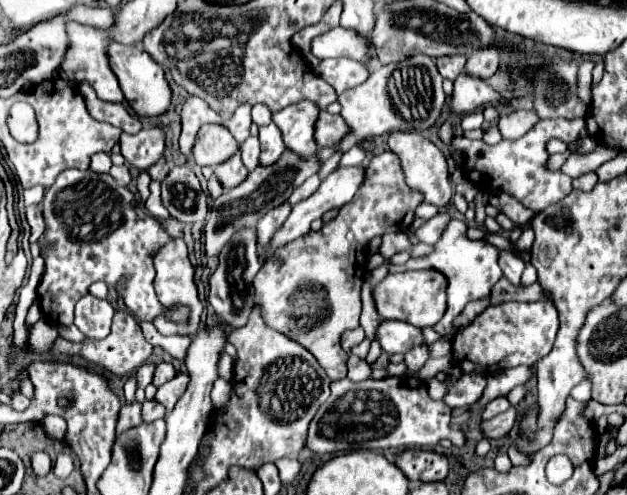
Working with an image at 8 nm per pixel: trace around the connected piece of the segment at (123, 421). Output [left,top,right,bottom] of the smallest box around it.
[116,401,142,431]

